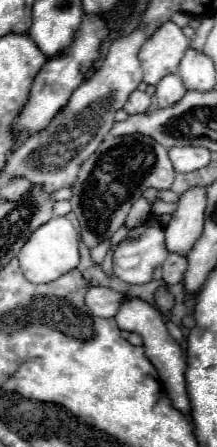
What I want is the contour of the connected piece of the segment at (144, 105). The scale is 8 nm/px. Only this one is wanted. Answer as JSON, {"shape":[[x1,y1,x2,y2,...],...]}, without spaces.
{"shape":[[135,90,135,92,129,96,129,100,127,100,127,104,125,104,123,110,125,110,127,114,143,114,143,112,147,112,149,104,151,104,149,96,147,96,145,92,141,92,141,90]]}

